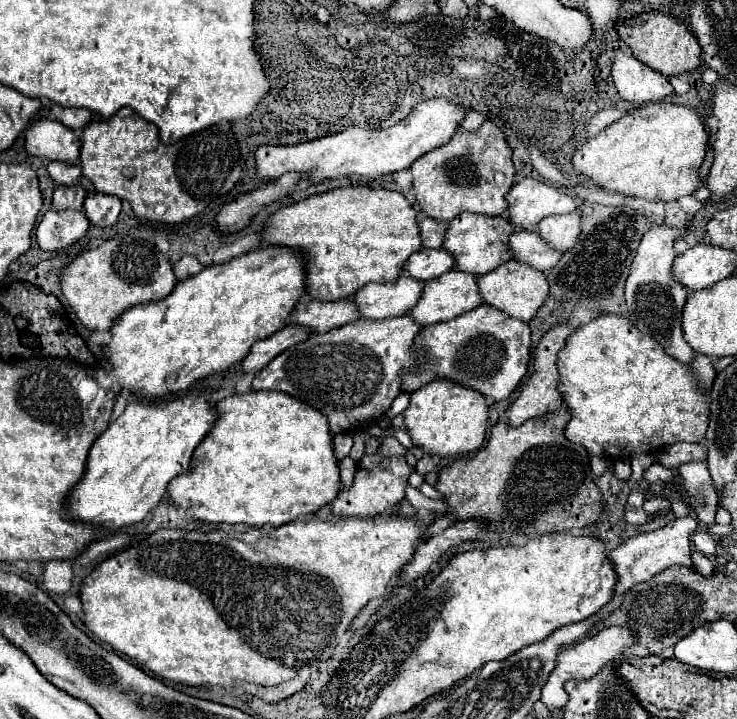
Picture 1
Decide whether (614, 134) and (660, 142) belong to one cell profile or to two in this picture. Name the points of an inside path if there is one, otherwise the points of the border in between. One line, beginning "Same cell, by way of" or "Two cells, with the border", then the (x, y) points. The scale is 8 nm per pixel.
Same cell, by way of (652, 136)

